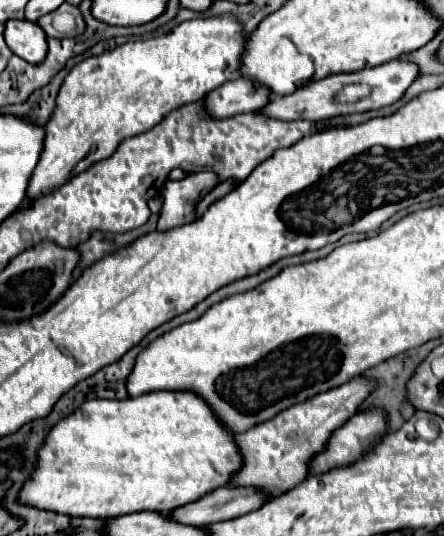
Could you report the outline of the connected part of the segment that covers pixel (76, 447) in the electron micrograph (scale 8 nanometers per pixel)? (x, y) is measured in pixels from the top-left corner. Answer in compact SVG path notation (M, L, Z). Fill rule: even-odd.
M190 390L148 392L126 400L90 400L50 430L38 452L38 468L18 498L22 504L36 508L102 520L142 510L170 514L220 486L228 486L242 464L244 458L234 434L228 434L228 430L216 422L216 414L208 410L208 402Z

